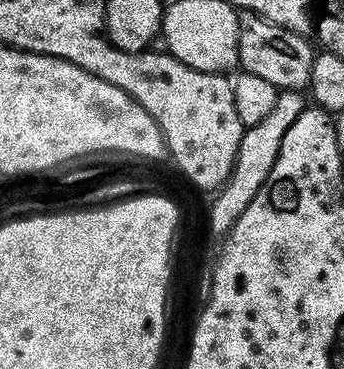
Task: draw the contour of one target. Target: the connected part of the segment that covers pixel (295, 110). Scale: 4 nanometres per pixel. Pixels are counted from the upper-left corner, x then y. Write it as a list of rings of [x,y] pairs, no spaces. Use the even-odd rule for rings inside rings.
[[[281,89],[277,96],[276,106],[272,108],[271,113],[256,126],[243,131],[230,176],[211,199],[214,204],[214,228],[216,230],[229,232],[240,214],[247,208],[248,203],[259,192],[260,186],[267,180],[267,176],[279,156],[280,142],[283,140],[284,134],[306,107],[306,101],[301,95],[303,93],[297,89]]]

